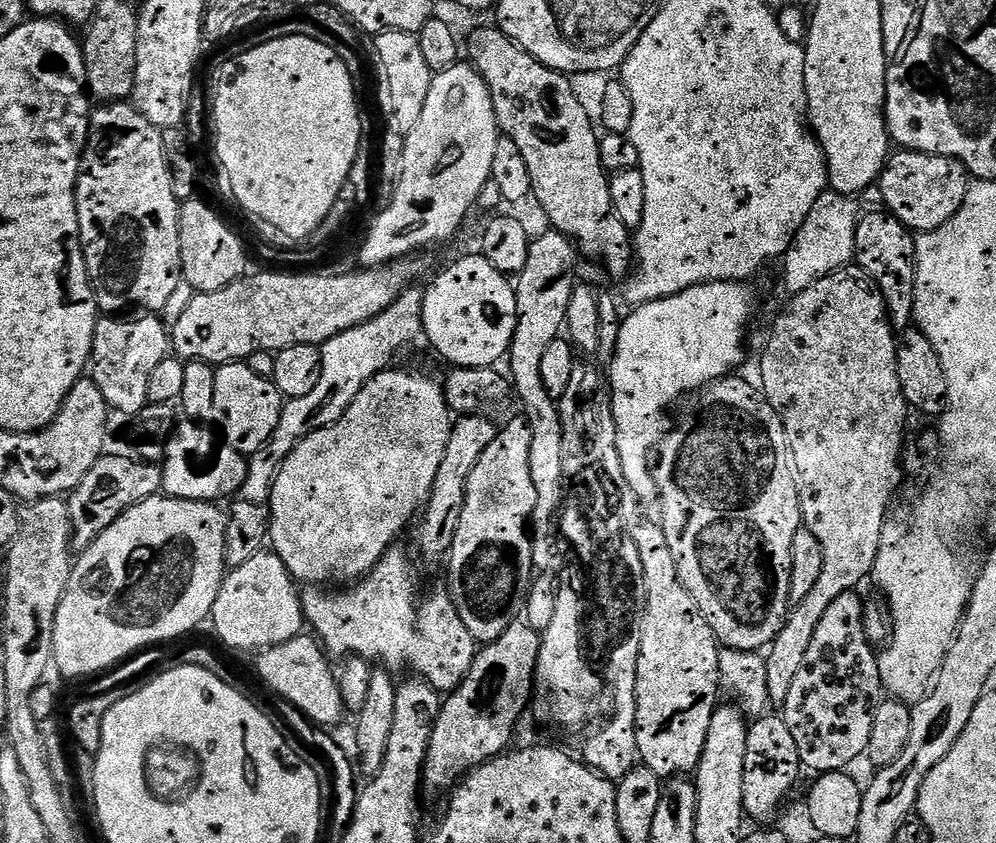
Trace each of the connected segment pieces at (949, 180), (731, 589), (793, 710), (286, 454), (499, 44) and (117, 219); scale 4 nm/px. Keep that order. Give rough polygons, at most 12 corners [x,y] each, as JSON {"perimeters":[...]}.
{"perimeters":[[[900,150],[878,181],[913,233],[945,224],[970,173],[948,156]],[[753,381],[684,397],[650,480],[724,648],[776,641],[804,523]],[[853,590],[834,598],[782,715],[801,765],[868,751],[880,661]],[[424,288],[319,345],[322,374],[251,453],[239,495],[267,505],[290,450],[338,422],[424,331]],[[499,27],[466,56],[532,196],[581,257],[634,268],[567,75]],[[131,102],[91,113],[76,183],[96,307],[160,314],[180,205]]]}

